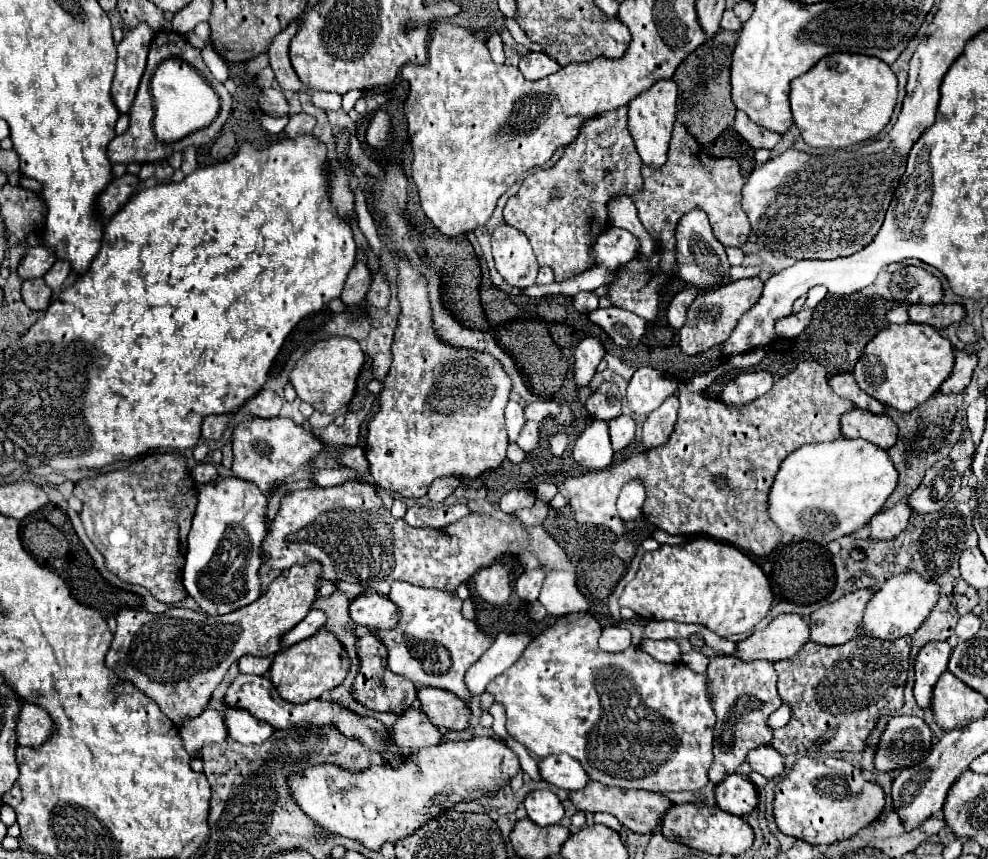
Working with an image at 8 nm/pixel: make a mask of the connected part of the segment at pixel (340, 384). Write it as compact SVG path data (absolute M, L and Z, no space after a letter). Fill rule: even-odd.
M330 337L314 343L302 359L294 365L288 379L296 391L296 395L310 403L320 413L336 413L340 407L348 405L356 391L356 379L364 365L364 351L358 341L350 337Z

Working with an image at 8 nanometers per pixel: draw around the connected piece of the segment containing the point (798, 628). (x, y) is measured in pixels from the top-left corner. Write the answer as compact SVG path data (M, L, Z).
M778 615L766 629L754 631L750 637L738 643L734 657L742 661L780 661L788 659L810 637L810 625L800 615Z

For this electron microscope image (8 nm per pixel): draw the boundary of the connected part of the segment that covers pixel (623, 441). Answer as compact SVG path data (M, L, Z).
M620 415L608 423L608 433L610 433L610 441L612 441L614 451L620 451L634 439L636 425L634 425L632 417Z

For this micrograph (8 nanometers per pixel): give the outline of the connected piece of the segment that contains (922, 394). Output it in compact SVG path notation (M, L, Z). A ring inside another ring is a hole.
M904 323L884 327L862 351L854 379L862 391L898 411L912 411L928 401L948 379L954 367L952 343L930 325Z

